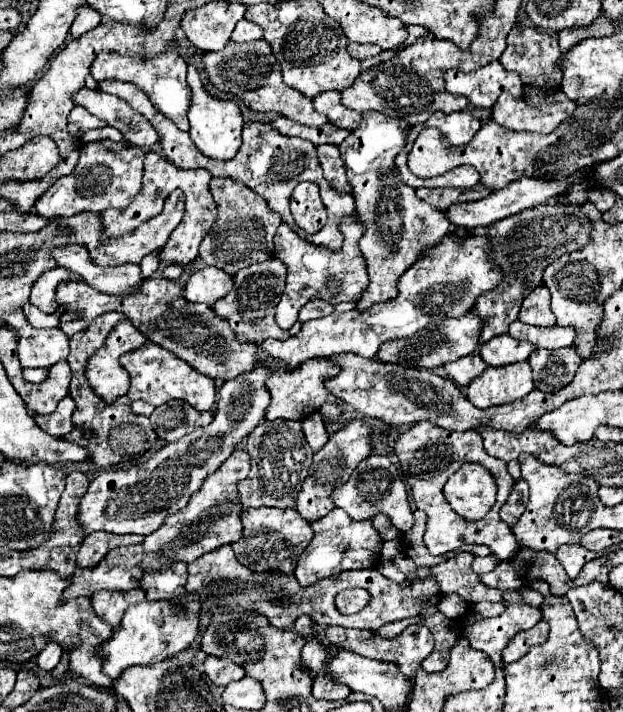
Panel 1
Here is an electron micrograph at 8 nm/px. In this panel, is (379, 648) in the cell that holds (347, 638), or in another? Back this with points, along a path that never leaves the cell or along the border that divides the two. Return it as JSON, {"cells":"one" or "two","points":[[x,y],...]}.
{"cells":"one","points":[[364,648]]}

